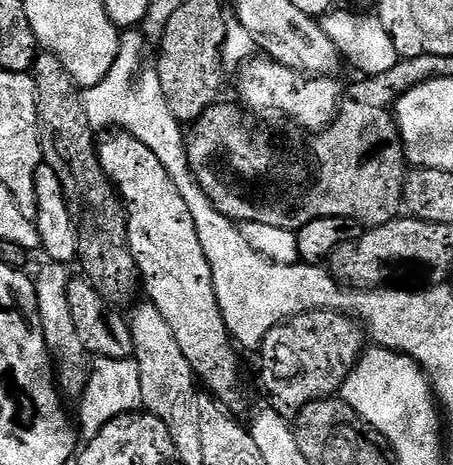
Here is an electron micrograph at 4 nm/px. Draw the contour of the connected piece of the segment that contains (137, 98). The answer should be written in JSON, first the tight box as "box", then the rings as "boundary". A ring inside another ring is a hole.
{"box":[82,30,152,140],"boundary":[[[125,30],[120,36],[118,57],[114,57],[114,65],[110,65],[110,73],[106,73],[106,77],[102,77],[102,81],[98,81],[98,85],[83,88],[82,94],[84,96],[86,117],[94,129],[112,127],[108,129],[119,129],[121,132],[143,140],[149,138],[148,134],[152,131],[152,107],[144,100],[144,95],[140,92],[139,85],[136,84],[136,78],[140,75],[140,66],[144,63],[144,46],[146,46],[146,40],[144,38],[143,30]]]}

